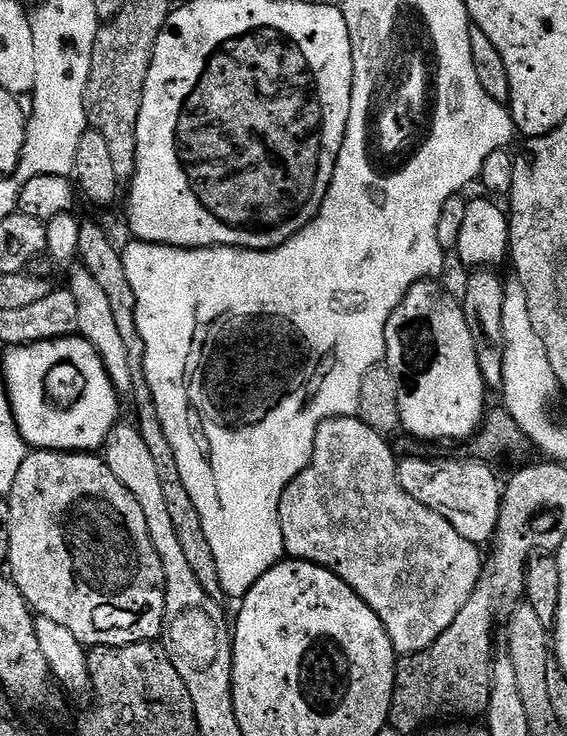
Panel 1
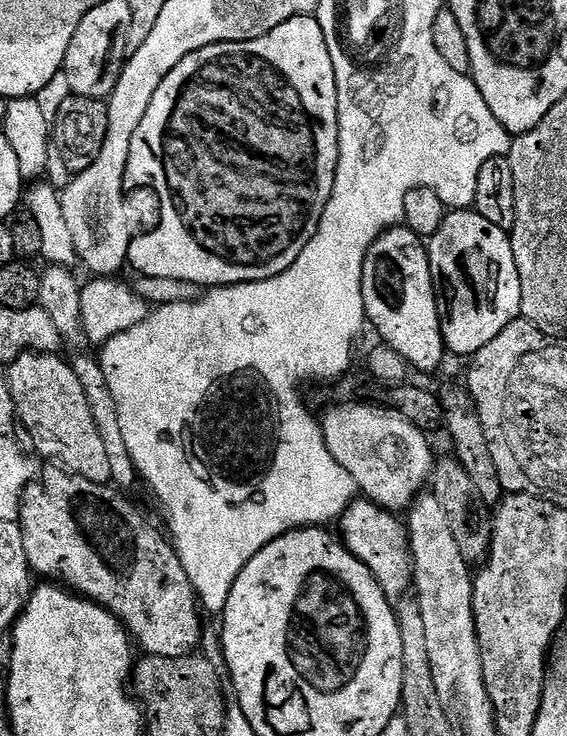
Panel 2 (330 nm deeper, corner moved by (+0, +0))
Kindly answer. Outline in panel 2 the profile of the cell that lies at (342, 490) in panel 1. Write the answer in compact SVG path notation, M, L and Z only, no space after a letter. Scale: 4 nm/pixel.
M357 498L340 517L338 527L338 535L350 554L361 560L370 570L370 574L374 574L386 598L393 602L403 601L414 584L412 546L408 540L405 521L367 498Z

